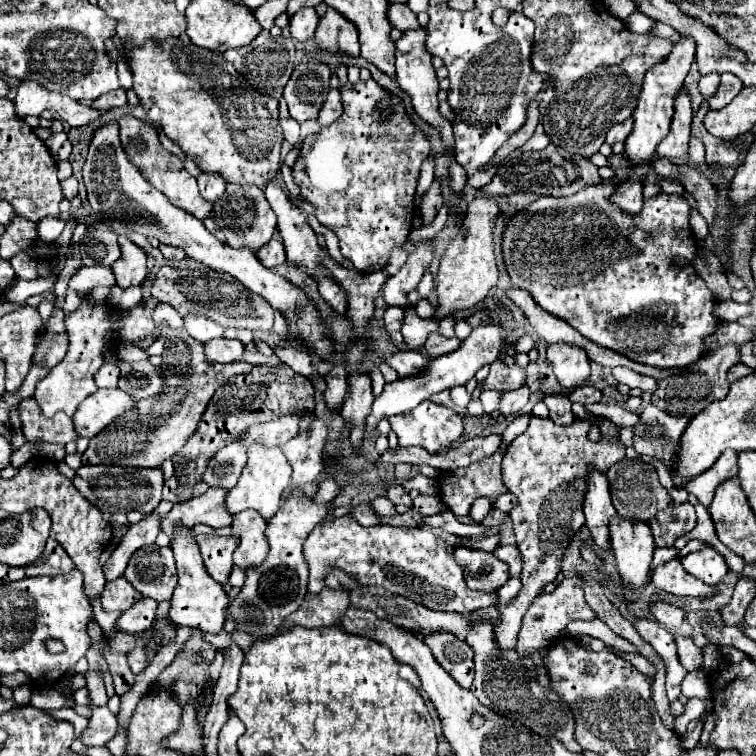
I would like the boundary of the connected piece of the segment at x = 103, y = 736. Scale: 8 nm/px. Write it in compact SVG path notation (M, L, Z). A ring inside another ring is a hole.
M92 706L92 718L88 720L88 728L82 732L82 742L86 746L104 746L116 734L116 716L108 710L108 706Z

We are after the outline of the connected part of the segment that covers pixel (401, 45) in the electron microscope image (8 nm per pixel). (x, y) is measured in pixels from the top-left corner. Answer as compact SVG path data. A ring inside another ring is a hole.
M420 28L418 32L404 32L404 36L396 42L396 80L400 84L400 88L410 96L412 108L414 112L428 122L430 126L434 126L434 130L438 130L442 144L454 152L454 136L452 136L452 124L438 112L438 78L436 78L436 70L432 66L432 54L428 54L426 46L426 30Z

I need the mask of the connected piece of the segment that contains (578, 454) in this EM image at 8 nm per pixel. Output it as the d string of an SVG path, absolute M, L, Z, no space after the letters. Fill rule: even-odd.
M532 416L528 428L516 436L508 448L508 452L504 454L502 460L502 478L504 484L508 486L508 490L518 498L518 504L512 508L510 518L514 524L514 532L516 532L516 546L522 554L522 590L518 592L518 596L500 606L500 618L492 622L492 630L494 630L494 642L500 650L512 650L516 646L516 638L522 626L522 616L526 614L528 606L532 604L532 600L544 590L546 584L554 582L558 572L560 572L560 562L562 562L562 554L564 548L568 546L568 542L572 540L572 536L584 526L584 512L582 512L582 504L584 504L584 492L586 492L586 472L590 466L600 468L602 472L606 472L606 468L610 468L616 460L624 458L624 444L618 440L618 432L616 432L616 424L608 422L608 420L598 420L600 430L604 434L604 440L600 442L590 442L588 440L588 430L590 430L590 422L588 420L574 420L568 426L558 426L554 424L550 418L538 418Z

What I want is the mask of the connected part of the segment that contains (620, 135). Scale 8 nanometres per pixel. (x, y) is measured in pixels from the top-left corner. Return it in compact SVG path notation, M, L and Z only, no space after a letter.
M628 118L628 120L620 122L620 124L614 124L614 126L608 130L608 134L606 134L606 142L608 142L608 144L616 144L616 142L626 140L628 134L630 134L630 130L632 130L632 118Z

